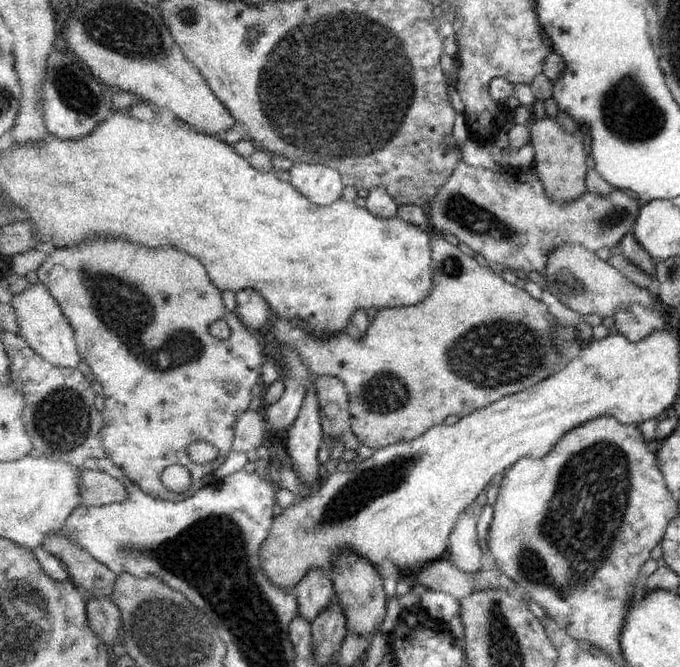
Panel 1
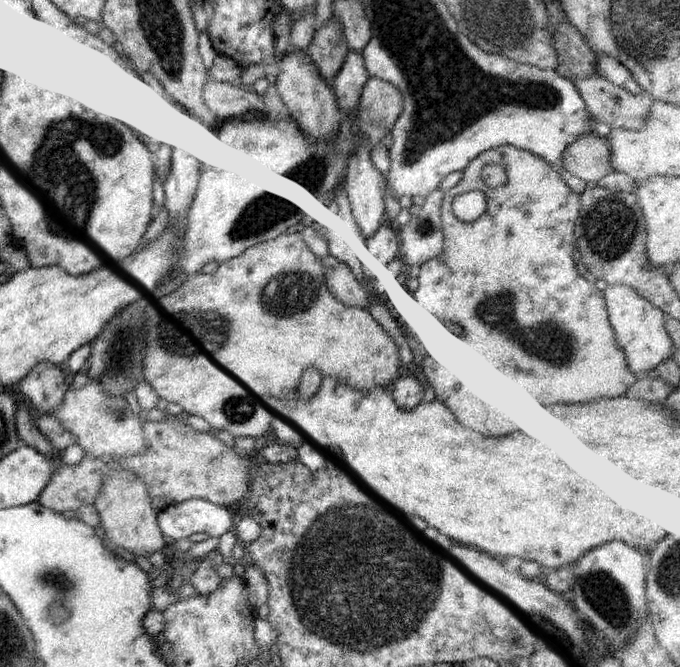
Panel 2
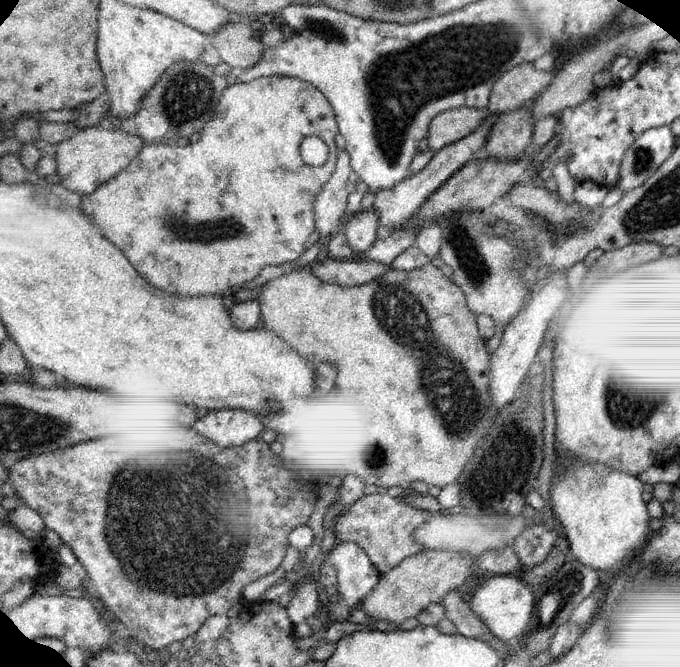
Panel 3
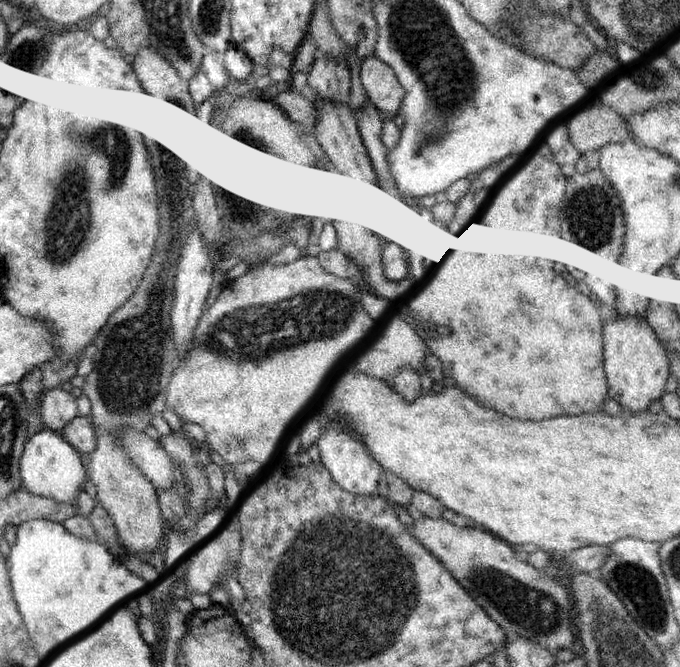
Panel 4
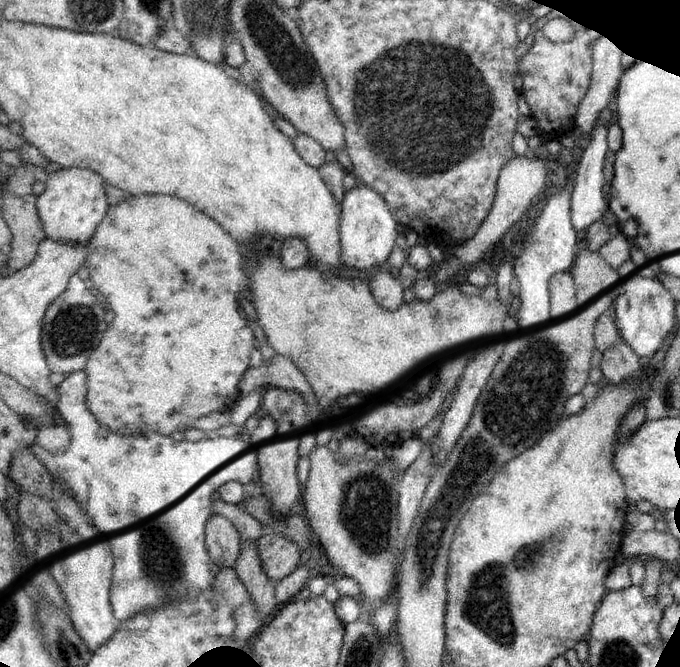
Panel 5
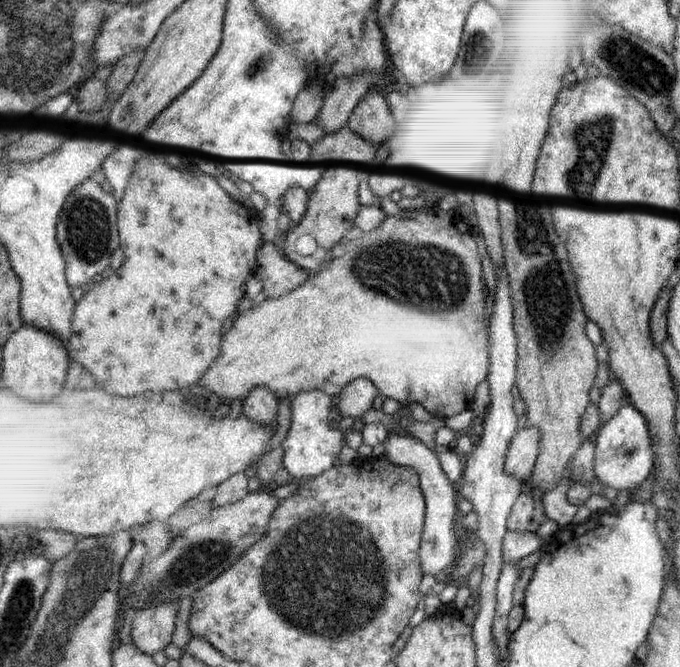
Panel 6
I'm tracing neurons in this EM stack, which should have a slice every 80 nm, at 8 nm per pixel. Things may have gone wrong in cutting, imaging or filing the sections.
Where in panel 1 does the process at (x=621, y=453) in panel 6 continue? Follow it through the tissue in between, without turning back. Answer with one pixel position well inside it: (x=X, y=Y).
(x=664, y=227)

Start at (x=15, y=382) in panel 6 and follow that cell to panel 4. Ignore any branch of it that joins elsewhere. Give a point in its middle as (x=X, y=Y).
(x=636, y=369)

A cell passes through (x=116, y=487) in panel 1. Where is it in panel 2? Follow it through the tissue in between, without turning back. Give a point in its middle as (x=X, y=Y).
(x=589, y=157)

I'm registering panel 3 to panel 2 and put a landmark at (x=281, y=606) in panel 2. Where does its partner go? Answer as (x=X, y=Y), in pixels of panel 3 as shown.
(x=224, y=596)

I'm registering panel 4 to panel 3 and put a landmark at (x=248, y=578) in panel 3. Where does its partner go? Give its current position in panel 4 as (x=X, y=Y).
(x=254, y=597)

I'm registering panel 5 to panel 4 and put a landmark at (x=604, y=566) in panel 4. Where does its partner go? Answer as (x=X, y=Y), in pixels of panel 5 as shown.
(x=174, y=30)

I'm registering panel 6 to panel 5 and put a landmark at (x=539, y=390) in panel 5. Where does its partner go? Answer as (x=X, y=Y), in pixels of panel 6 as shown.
(x=560, y=329)

